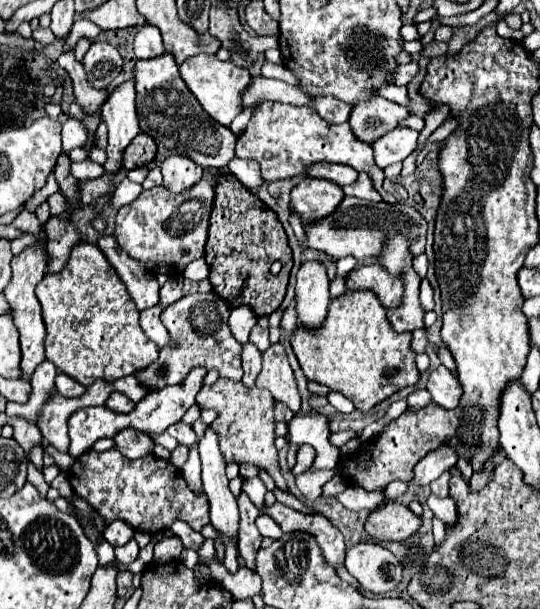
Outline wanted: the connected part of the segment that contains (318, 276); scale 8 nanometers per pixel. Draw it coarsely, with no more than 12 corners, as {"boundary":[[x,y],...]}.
{"boundary":[[321,261],[297,273],[297,323],[319,329],[329,307]]}

